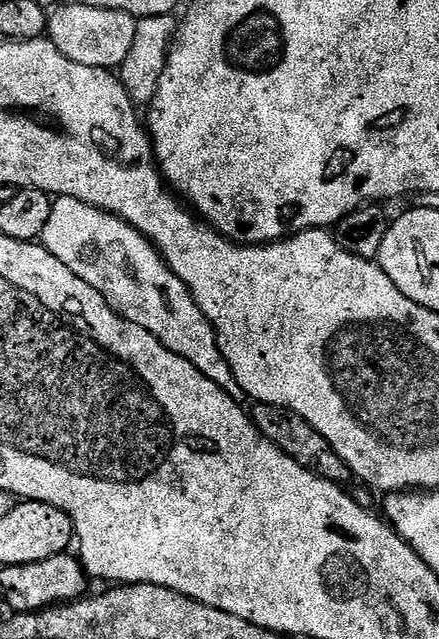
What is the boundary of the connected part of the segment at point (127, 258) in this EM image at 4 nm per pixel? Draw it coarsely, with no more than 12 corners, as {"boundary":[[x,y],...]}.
{"boundary":[[54,200],[40,243],[116,314],[247,399],[214,327],[128,222]]}

